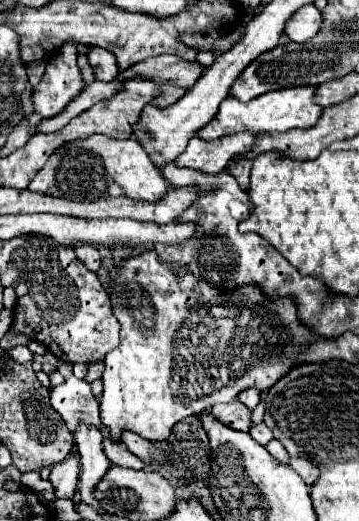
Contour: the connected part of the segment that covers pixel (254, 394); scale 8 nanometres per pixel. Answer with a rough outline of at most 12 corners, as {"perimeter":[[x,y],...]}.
{"perimeter":[[243,390],[237,396],[249,410],[259,404],[259,390]]}

